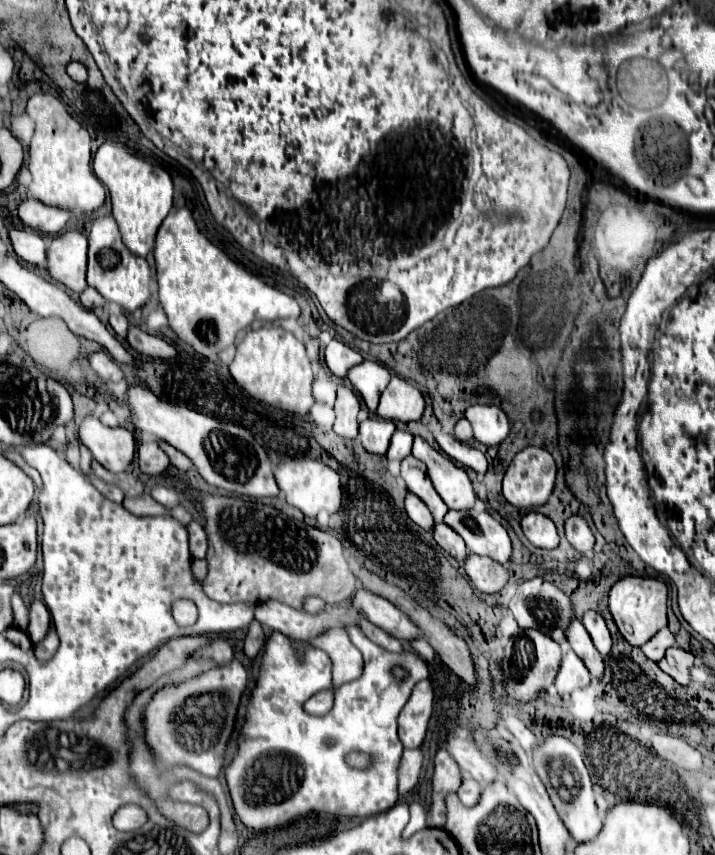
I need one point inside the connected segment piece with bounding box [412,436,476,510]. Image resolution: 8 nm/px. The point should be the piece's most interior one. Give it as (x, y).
(452, 483)

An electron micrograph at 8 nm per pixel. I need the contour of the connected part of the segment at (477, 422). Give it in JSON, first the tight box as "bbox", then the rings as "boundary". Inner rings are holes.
{"bbox":[464,406,510,446],"boundary":[[[470,406],[464,414],[472,428],[474,438],[486,446],[498,446],[506,440],[510,434],[510,422],[508,416],[498,406]]]}

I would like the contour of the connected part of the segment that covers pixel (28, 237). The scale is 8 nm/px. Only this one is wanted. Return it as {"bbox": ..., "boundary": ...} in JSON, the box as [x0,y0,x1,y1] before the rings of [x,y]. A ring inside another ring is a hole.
{"bbox":[10,228,46,266],"boundary":[[[14,228],[10,230],[10,240],[12,240],[14,252],[28,264],[34,264],[34,266],[46,264],[46,242],[38,232],[30,228],[24,228],[24,230]]]}

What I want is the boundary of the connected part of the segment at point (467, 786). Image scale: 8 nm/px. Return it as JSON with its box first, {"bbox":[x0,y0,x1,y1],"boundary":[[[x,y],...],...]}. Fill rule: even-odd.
{"bbox":[458,778,482,806],"boundary":[[[464,778],[464,780],[462,780],[462,786],[460,786],[460,790],[458,790],[458,798],[460,798],[460,802],[462,802],[464,806],[474,806],[474,804],[478,804],[478,800],[480,800],[480,792],[482,792],[482,786],[480,786],[476,780]]]}

